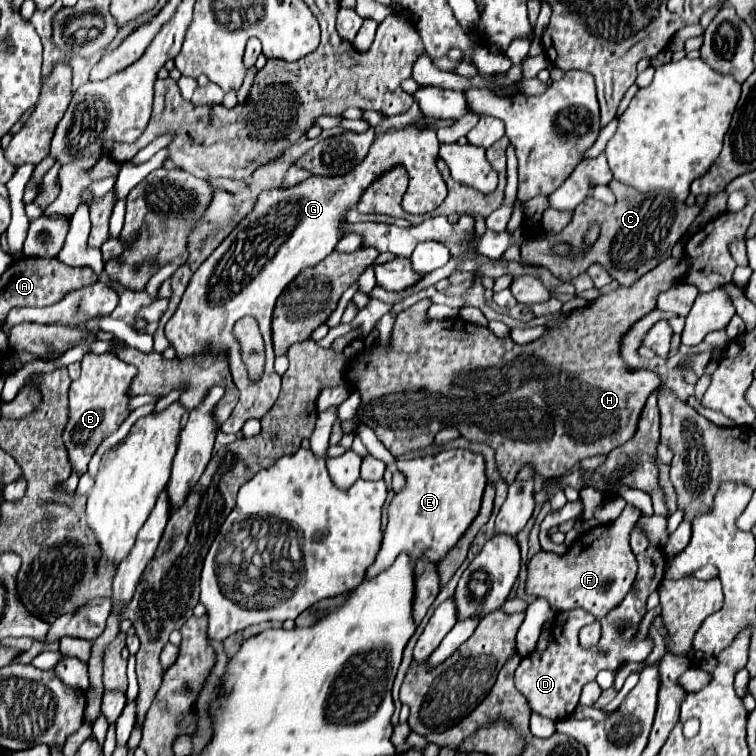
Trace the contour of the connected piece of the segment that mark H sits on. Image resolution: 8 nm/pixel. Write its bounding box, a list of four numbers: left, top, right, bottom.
[345,257,689,485]

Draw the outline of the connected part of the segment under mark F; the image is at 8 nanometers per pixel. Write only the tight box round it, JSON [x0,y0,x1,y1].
[525,505,639,617]

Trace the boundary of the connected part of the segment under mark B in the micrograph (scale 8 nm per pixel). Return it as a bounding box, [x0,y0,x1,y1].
[63,353,137,475]

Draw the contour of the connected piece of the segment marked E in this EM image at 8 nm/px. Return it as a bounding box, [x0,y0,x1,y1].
[367,449,485,577]

